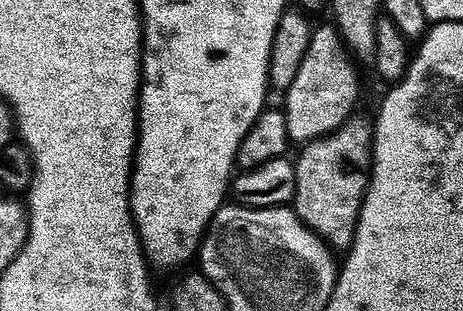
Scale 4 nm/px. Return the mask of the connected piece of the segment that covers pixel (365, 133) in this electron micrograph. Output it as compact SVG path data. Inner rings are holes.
M352 117L324 139L317 139L302 148L295 163L296 195L293 210L307 227L313 228L328 246L337 251L347 251L355 240L360 214L366 210L369 189L372 188L371 169L373 166L373 127L370 122Z

